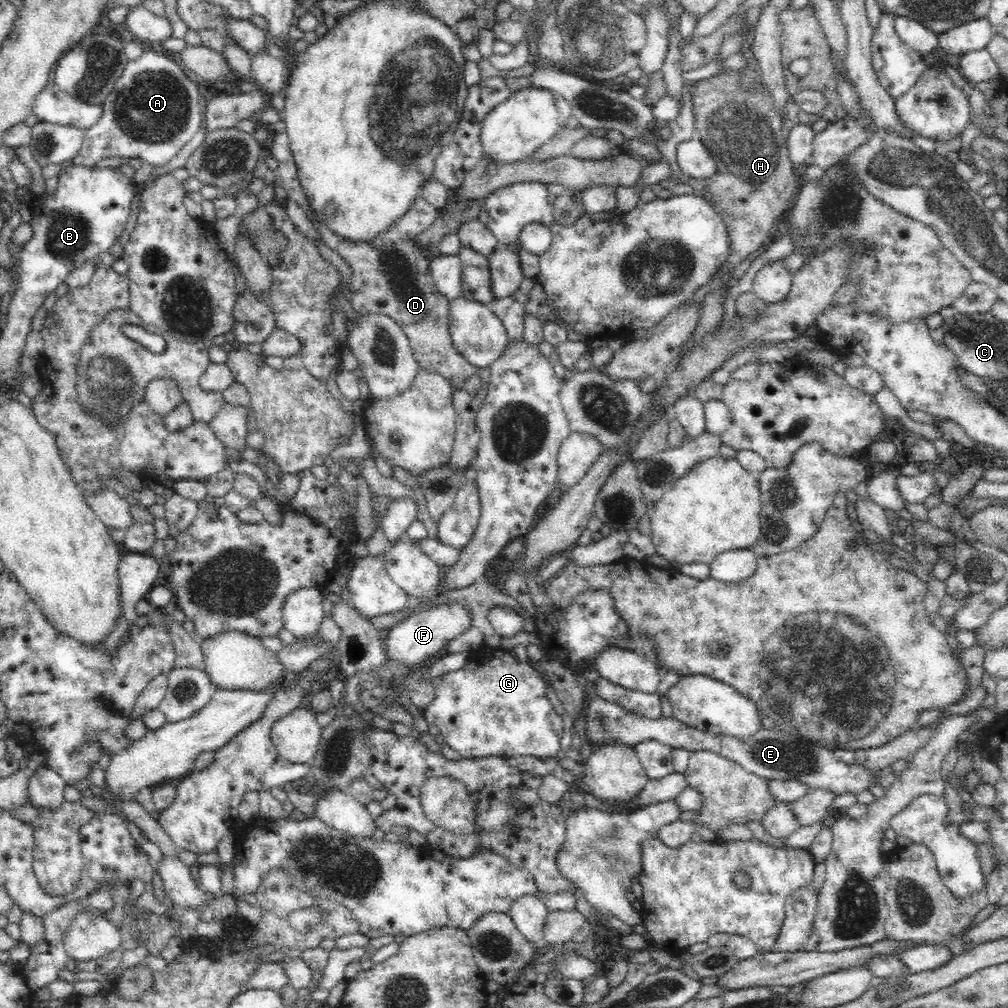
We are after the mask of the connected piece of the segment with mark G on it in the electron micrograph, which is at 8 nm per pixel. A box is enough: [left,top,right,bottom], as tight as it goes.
[422,646,564,758]

